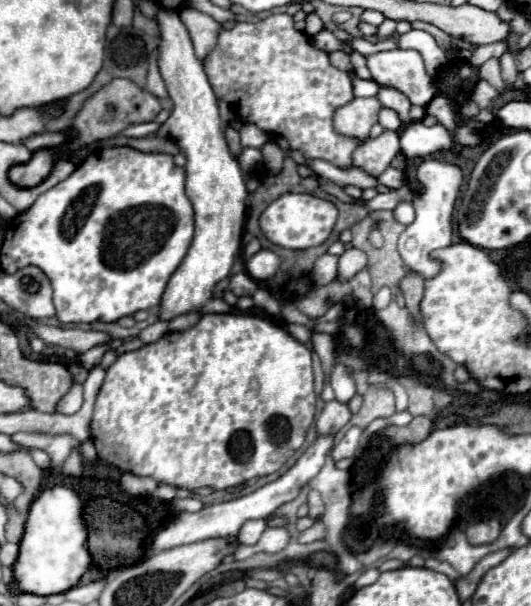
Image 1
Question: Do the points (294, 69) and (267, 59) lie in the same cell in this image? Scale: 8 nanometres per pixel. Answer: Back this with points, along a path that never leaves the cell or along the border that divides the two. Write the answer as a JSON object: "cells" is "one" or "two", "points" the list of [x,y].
{"cells":"one","points":[[276,75],[263,62]]}

